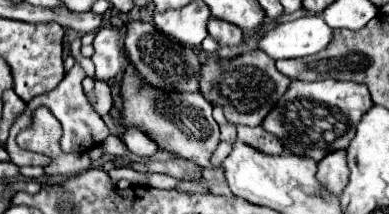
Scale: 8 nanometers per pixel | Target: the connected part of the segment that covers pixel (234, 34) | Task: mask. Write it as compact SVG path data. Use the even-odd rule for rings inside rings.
M210 18L208 20L208 32L220 46L238 46L242 42L242 30L234 24L228 24L224 20Z

